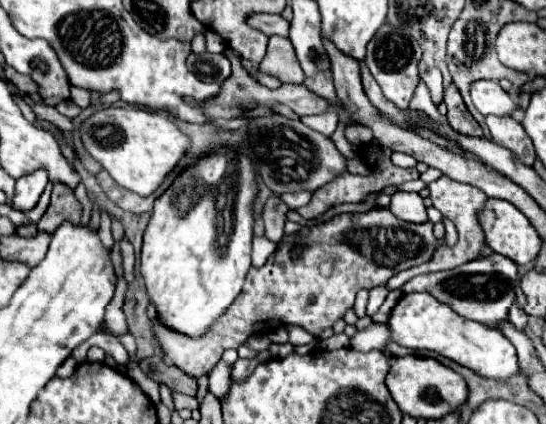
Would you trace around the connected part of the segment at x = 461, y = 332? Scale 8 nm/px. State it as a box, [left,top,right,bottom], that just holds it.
[389,293,521,381]

